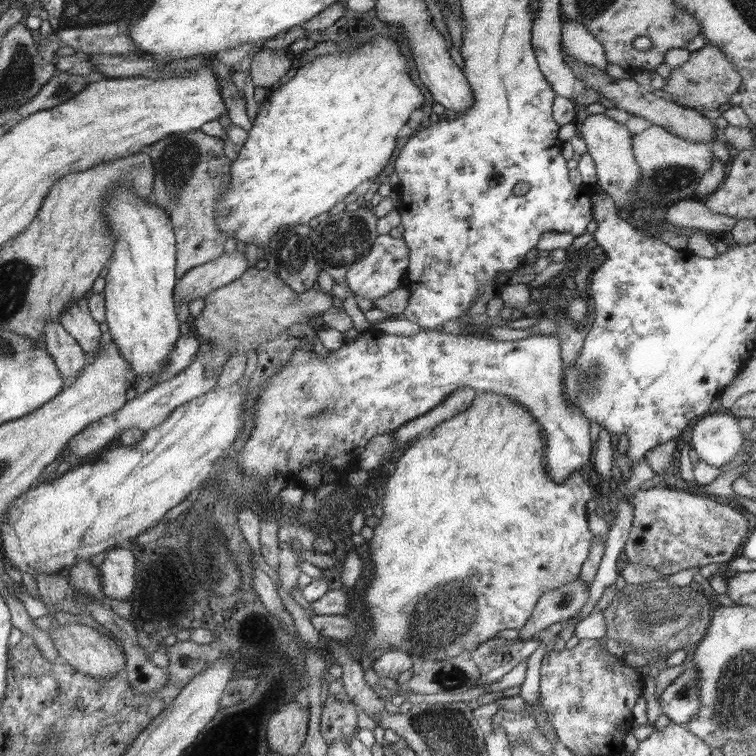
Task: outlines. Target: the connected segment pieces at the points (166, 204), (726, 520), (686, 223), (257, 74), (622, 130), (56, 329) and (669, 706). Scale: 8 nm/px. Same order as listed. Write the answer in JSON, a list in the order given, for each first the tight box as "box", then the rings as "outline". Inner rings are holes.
[{"box":[147,130,231,278],"outline":[[[199,130],[197,133],[176,133],[155,142],[147,148],[155,167],[155,186],[152,201],[158,203],[170,216],[174,232],[176,232],[176,274],[178,278],[196,266],[214,261],[224,253],[227,236],[219,231],[215,221],[215,202],[221,199],[221,194],[231,181],[230,160],[224,156],[224,140],[217,136],[209,136]]]},{"box":[624,486,750,575],"outline":[[[658,486],[637,489],[631,503],[632,530],[625,542],[624,554],[631,563],[655,568],[664,575],[706,564],[723,567],[736,558],[736,552],[740,552],[750,536],[750,524],[738,510],[740,505],[714,496]]]},{"box":[664,199,738,236],"outline":[[[684,199],[668,207],[664,220],[677,227],[707,230],[719,236],[724,231],[731,231],[738,219],[712,212],[703,200]]]},{"box":[249,49,294,91],"outline":[[[264,49],[253,57],[249,74],[255,86],[262,86],[270,91],[292,66],[294,63],[288,52]]]},{"box":[577,113,640,210],"outline":[[[605,113],[588,115],[584,122],[577,124],[577,134],[587,144],[587,153],[595,162],[597,184],[601,186],[616,202],[618,210],[639,200],[635,186],[639,183],[640,167],[635,161],[634,134],[628,128]]]},{"box":[43,322,89,386],"outline":[[[60,322],[46,323],[43,333],[45,334],[43,346],[54,359],[59,373],[64,376],[64,382],[68,386],[77,379],[81,370],[89,363],[88,354],[77,340],[66,332]]]},{"box":[659,664,700,725],"outline":[[[693,664],[659,696],[661,714],[666,714],[672,723],[686,725],[696,716],[700,708],[697,674]]]}]

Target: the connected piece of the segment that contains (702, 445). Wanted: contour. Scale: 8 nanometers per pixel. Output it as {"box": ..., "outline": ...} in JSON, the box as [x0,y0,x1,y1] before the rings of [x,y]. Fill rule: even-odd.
{"box":[688,411,745,468],"outline":[[[718,411],[695,422],[688,444],[700,461],[720,468],[732,461],[738,452],[744,452],[744,439],[745,433],[740,431],[738,418],[728,411]]]}

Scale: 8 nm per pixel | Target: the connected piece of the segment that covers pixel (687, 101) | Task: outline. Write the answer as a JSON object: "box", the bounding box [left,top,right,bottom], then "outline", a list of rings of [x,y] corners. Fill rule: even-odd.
{"box":[662,44,743,111],"outline":[[[707,44],[698,51],[692,51],[690,58],[671,70],[669,78],[662,88],[664,94],[670,94],[680,106],[697,111],[716,110],[728,107],[731,96],[742,90],[743,78],[736,72],[727,56],[718,47]]]}

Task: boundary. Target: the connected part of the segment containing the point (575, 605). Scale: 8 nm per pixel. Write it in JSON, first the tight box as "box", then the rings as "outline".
{"box":[519,578,589,639],"outline":[[[579,578],[544,593],[535,606],[534,615],[519,630],[519,638],[531,639],[534,634],[556,622],[575,618],[589,599],[589,588]]]}

